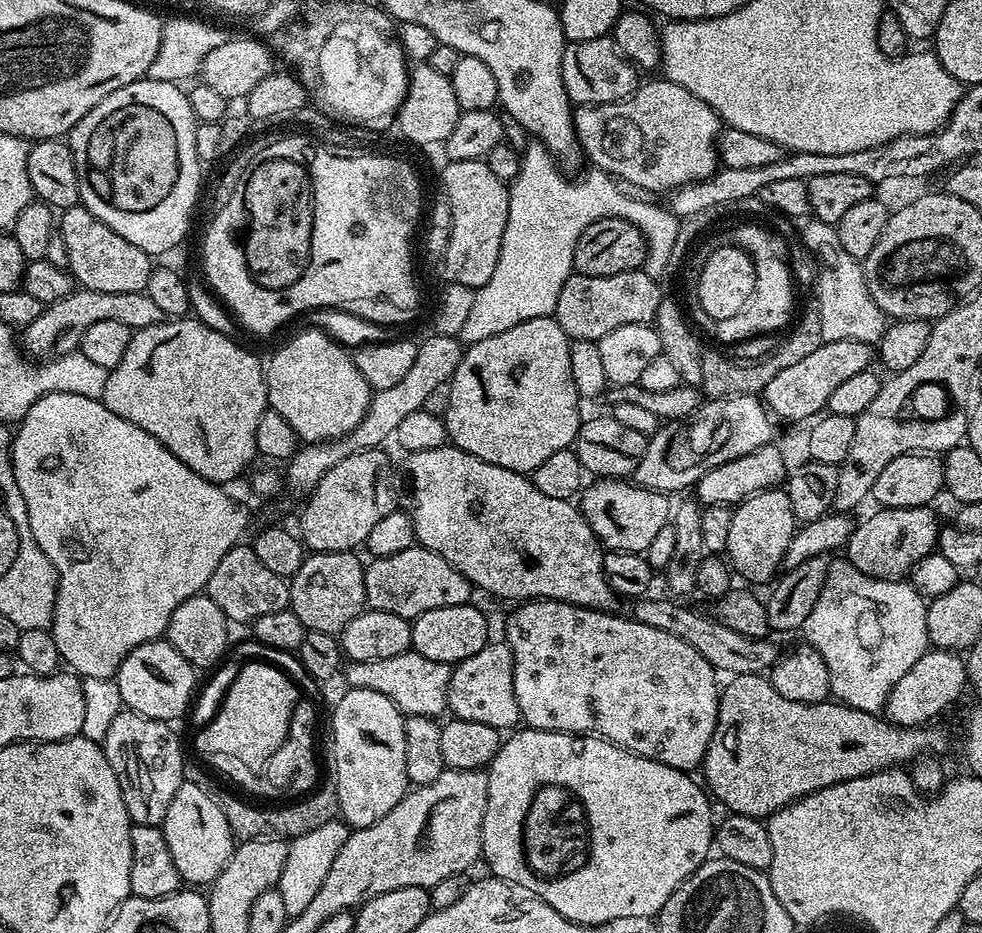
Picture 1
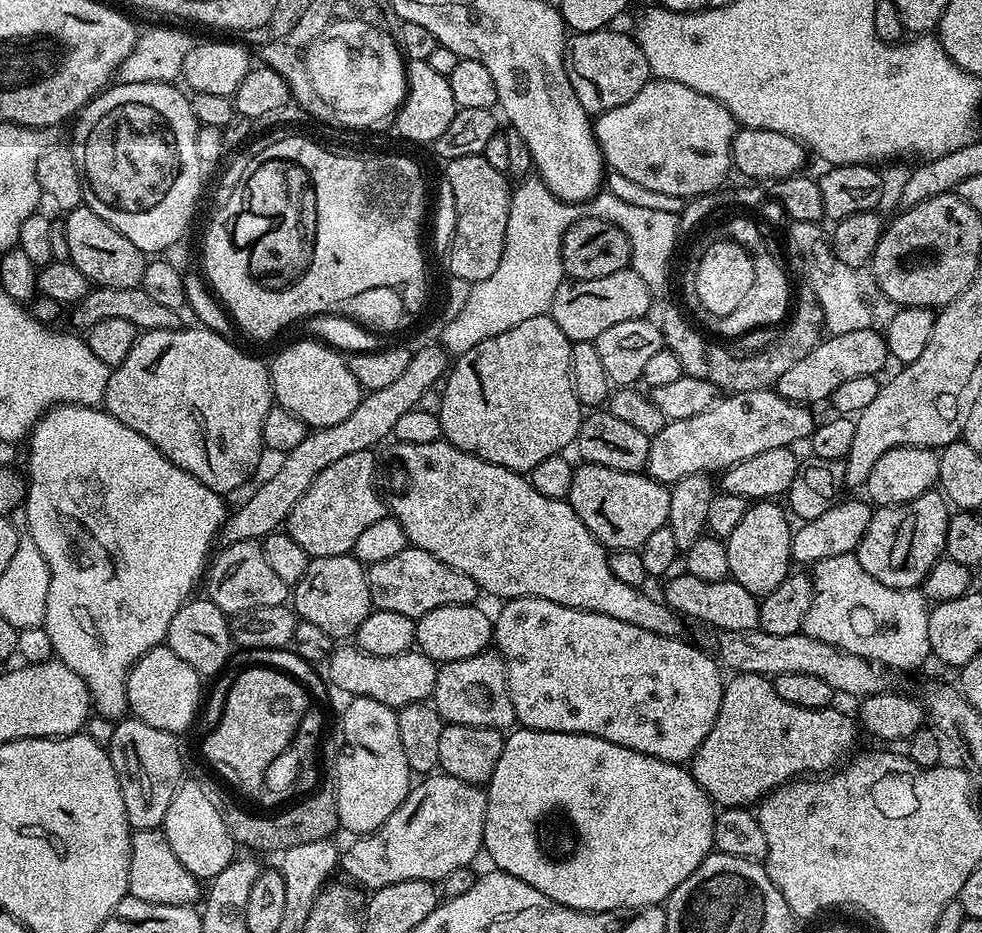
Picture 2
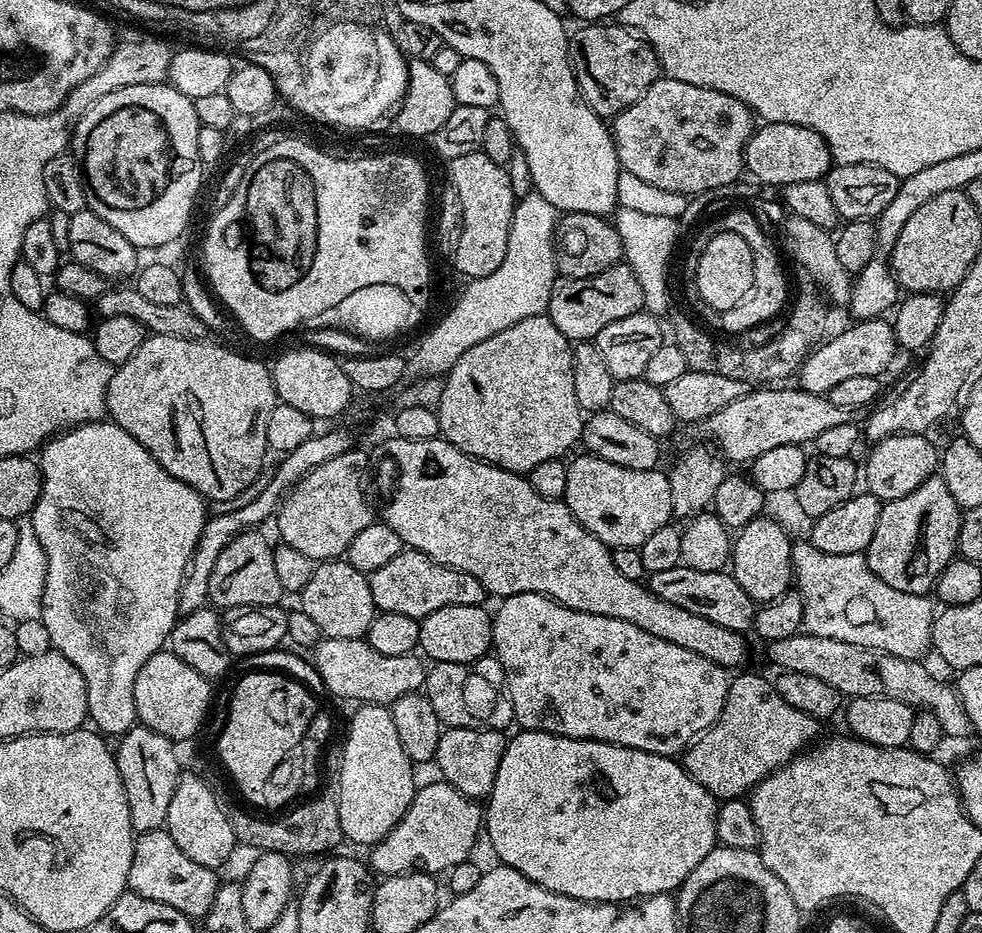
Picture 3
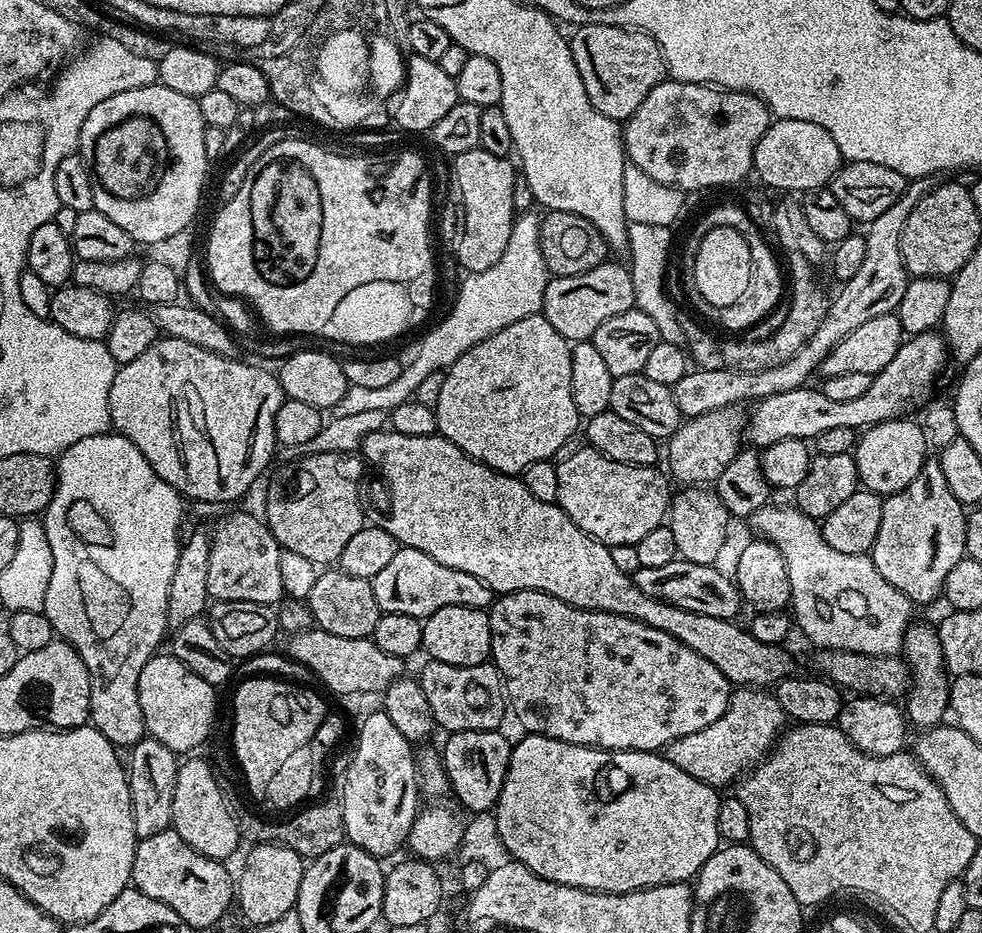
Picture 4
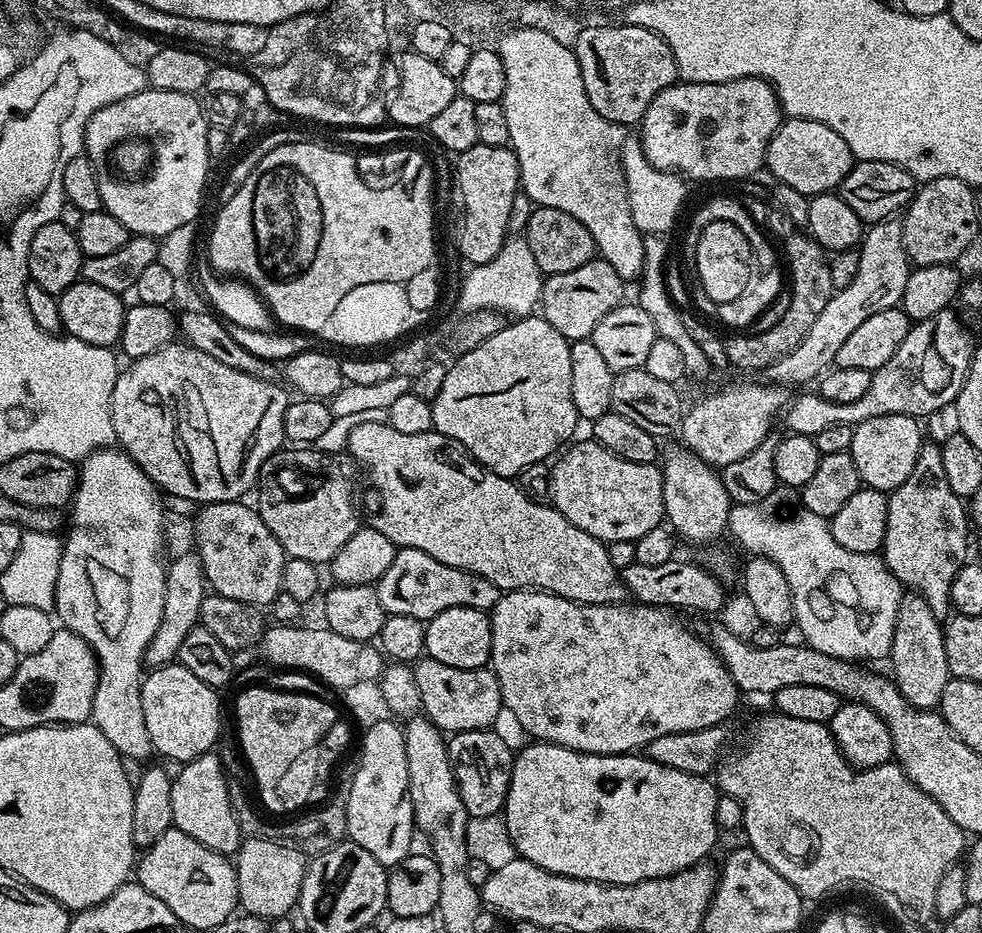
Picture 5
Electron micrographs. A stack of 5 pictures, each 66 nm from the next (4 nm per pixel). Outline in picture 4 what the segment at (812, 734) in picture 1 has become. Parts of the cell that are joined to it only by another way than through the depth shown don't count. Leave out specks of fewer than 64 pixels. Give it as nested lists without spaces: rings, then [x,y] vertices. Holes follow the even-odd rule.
[[[740,686],[729,695],[726,710],[718,722],[710,722],[710,726],[698,730],[698,734],[686,734],[686,738],[670,742],[662,754],[674,762],[678,770],[686,770],[690,778],[698,778],[698,782],[706,782],[711,788],[720,790],[723,784],[731,785],[755,768],[772,751],[785,728],[784,711],[771,691]]]

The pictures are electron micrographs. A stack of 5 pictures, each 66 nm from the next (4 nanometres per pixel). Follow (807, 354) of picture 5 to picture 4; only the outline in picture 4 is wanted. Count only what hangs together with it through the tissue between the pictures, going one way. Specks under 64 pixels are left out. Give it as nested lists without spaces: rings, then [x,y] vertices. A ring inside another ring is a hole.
[[[931,179],[913,180],[904,189],[904,193],[894,206],[890,206],[878,218],[867,221],[866,230],[863,229],[862,235],[866,242],[866,254],[862,258],[862,266],[858,269],[858,274],[854,278],[843,281],[839,285],[840,293],[828,305],[828,313],[818,326],[818,330],[794,354],[794,358],[788,358],[778,366],[772,366],[766,370],[734,370],[733,368],[722,367],[718,370],[702,370],[696,368],[689,370],[679,382],[671,385],[674,394],[674,402],[678,402],[678,410],[681,417],[691,418],[708,414],[710,410],[720,410],[731,406],[741,405],[744,401],[755,402],[766,398],[770,394],[786,394],[786,390],[798,390],[809,383],[808,380],[813,375],[817,375],[821,362],[846,338],[846,334],[858,330],[865,322],[870,322],[870,318],[878,318],[887,312],[895,312],[898,305],[902,302],[902,294],[906,294],[906,286],[910,279],[908,271],[904,269],[902,262],[900,239],[906,218],[910,218],[910,210],[918,206],[918,202],[927,192],[934,187]]]

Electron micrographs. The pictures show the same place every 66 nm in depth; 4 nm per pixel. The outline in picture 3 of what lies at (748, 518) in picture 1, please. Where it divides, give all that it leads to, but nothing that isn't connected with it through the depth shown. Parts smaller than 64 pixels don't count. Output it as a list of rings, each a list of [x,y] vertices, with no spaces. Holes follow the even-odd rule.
[[[761,514],[751,520],[746,527],[735,533],[730,544],[730,574],[750,594],[757,605],[778,598],[793,587],[792,545],[793,537],[784,533],[784,528],[776,520],[767,520],[767,515]]]

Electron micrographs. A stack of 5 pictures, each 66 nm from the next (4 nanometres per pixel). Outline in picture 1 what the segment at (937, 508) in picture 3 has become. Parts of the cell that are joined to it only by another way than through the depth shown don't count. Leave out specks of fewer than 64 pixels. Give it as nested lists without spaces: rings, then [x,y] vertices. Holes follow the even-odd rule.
[[[931,507],[923,508],[880,508],[872,512],[864,521],[853,527],[846,545],[846,559],[862,574],[870,574],[879,580],[904,580],[912,567],[922,558],[926,558],[937,547],[938,523]]]

